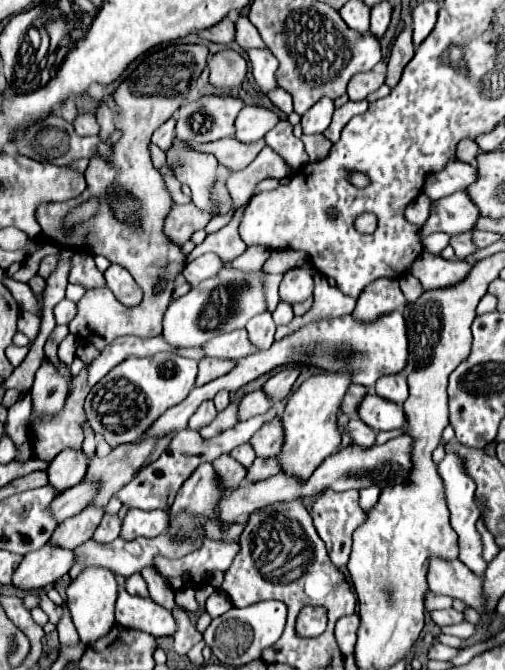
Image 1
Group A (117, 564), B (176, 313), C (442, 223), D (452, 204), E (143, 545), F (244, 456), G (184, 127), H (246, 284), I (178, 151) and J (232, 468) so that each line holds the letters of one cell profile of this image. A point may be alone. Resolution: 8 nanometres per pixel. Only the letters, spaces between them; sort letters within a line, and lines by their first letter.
A E
B H
C D
F
G
I
J

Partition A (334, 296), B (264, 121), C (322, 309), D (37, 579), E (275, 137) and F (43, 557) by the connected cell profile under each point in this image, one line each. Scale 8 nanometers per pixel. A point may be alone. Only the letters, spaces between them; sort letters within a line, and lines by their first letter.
A C
B
D F
E

